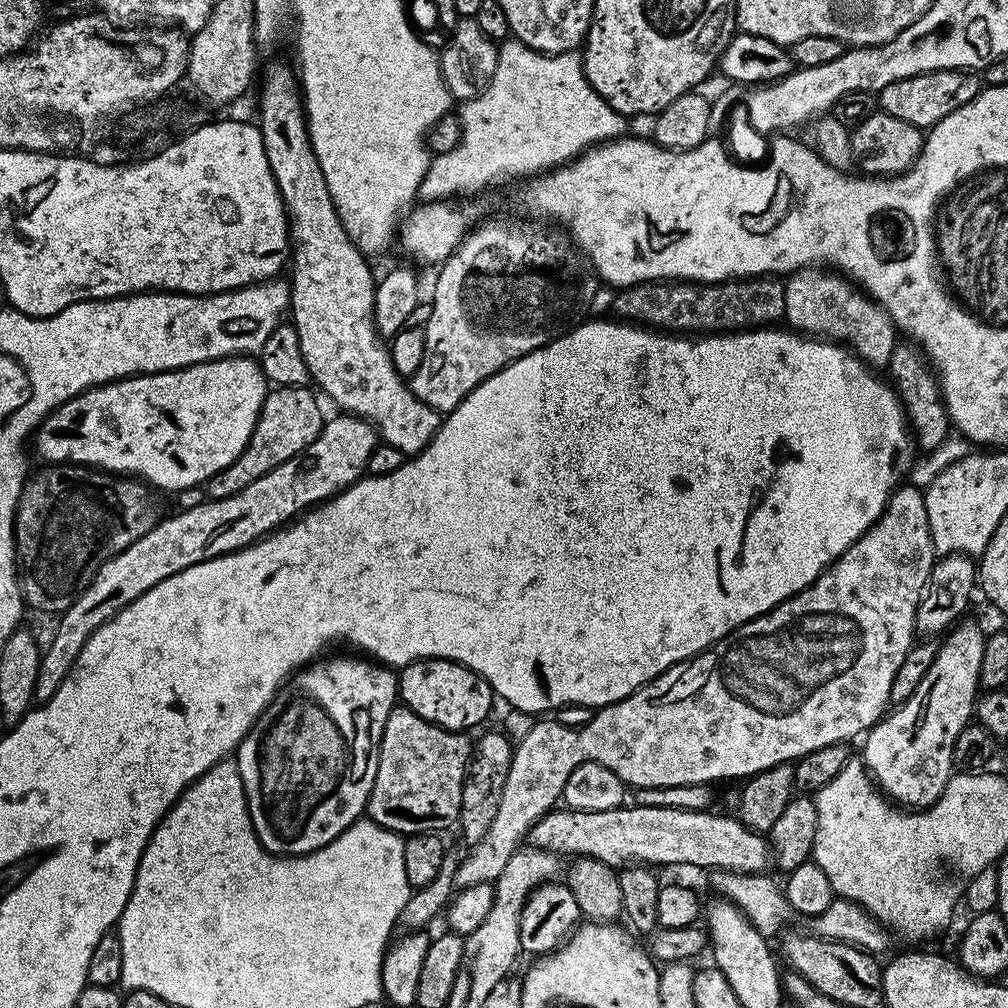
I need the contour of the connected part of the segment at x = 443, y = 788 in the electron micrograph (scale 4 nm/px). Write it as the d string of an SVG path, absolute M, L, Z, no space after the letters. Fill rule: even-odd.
M403 706L393 708L390 718L386 718L386 730L382 730L378 774L374 778L372 793L368 799L367 815L378 826L397 834L410 837L416 832L443 833L457 823L462 806L462 786L468 773L468 763L472 760L473 741L462 732L451 732L436 724L418 718Z

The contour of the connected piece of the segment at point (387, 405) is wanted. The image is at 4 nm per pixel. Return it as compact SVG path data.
M272 64L268 69L263 69L260 84L260 120L258 119L258 127L262 134L262 142L266 150L266 158L270 162L270 170L276 179L276 189L280 192L280 197L284 199L284 211L288 214L288 227L290 229L291 239L294 241L294 251L290 256L290 272L292 268L292 276L290 275L290 323L298 330L298 343L302 346L302 358L306 358L306 366L311 383L321 393L325 392L334 403L337 404L341 413L350 416L361 416L363 420L367 420L373 428L376 429L379 439L390 446L398 446L398 450L402 450L405 454L415 454L422 451L428 443L434 438L434 434L440 429L442 423L441 413L432 409L426 402L422 402L422 398L418 398L411 387L406 383L405 377L398 374L398 370L394 370L392 359L388 353L389 345L385 343L379 332L376 331L376 315L374 314L374 296L376 294L377 277L372 277L372 268L367 264L365 253L359 248L344 228L344 224L340 220L339 214L332 201L330 190L326 186L326 178L322 174L322 166L318 166L318 158L314 154L314 146L310 142L310 134L308 133L308 118L304 115L304 94L300 86L297 73L288 64Z

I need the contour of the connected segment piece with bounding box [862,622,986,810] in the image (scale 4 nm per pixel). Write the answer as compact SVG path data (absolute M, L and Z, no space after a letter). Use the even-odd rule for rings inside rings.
M957 623L943 637L930 670L926 670L926 678L918 682L918 690L914 690L914 694L910 694L910 698L906 698L904 704L895 705L879 724L868 729L862 740L864 766L868 769L868 774L872 777L877 789L889 800L908 810L928 808L942 795L948 779L954 775L952 763L954 742L958 742L958 734L962 734L962 730L974 716L980 688L982 650L986 636L985 633L980 633L978 625L964 623Z

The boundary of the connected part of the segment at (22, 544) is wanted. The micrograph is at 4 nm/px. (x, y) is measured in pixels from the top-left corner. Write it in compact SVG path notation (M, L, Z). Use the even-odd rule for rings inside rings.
M53 464L45 467L45 469L45 472L40 472L37 476L29 475L25 479L24 489L16 507L16 555L21 565L29 564L29 568L25 572L23 569L22 572L22 591L27 607L29 609L37 608L40 612L59 614L67 610L76 601L82 594L82 590L86 590L86 586L92 581L92 575L103 566L108 557L116 552L126 550L126 546L138 542L138 538L142 538L155 524L160 523L162 511L160 512L159 498L161 499L161 497L149 485L141 482L139 479L123 474L109 474L103 470L89 468L83 464Z

